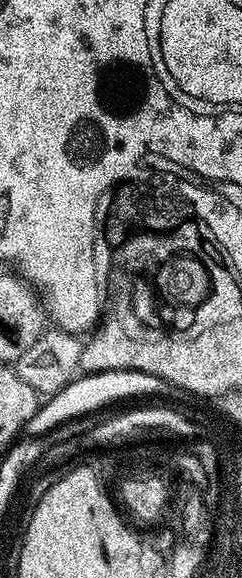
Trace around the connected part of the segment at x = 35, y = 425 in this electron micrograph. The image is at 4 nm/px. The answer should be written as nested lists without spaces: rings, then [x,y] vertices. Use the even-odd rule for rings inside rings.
[[[103,371],[78,375],[63,390],[53,393],[38,407],[35,415],[26,422],[24,435],[41,436],[68,420],[77,420],[88,412],[95,412],[113,402],[139,396],[153,396],[157,392],[159,381],[157,376],[143,371]]]

